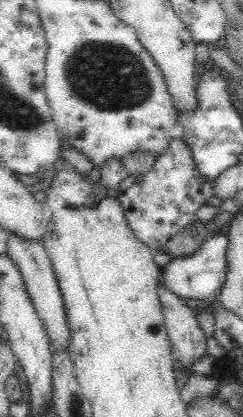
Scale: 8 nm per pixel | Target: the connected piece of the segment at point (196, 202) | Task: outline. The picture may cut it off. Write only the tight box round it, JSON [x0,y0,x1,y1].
[109,134,215,252]

